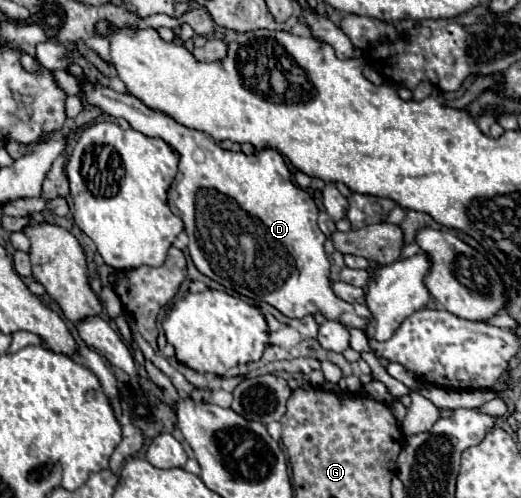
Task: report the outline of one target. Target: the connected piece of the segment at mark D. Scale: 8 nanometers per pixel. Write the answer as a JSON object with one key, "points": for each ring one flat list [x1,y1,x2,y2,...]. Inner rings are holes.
{"points":[[69,63,67,71,77,79,79,87,81,87,81,95,89,105,99,107,103,113,107,113,111,117,127,119,133,129,137,129,149,137,161,137,173,151,179,153,181,179,175,187,175,191,179,195,175,199,175,207,177,207,177,213,183,219,185,231,189,235,189,255,191,255,195,267,203,275,221,283,227,289,237,291,239,295,245,295,249,299,259,299,259,301,273,305,285,317,301,319,305,315,321,313,325,319,341,321,341,325,345,325,345,329,357,327,357,329,365,331,365,321,369,321,369,309,365,309,363,303,357,303,357,305,347,303,331,291,329,259,323,249,325,235,317,227,319,209,317,209,313,197,305,189,293,185,291,171,289,171,281,153,277,153,275,149,263,149,253,155,225,151,217,143,213,143,209,135,189,129,165,113,149,109,137,97,127,95,127,93,117,93,111,87,103,87,99,83,89,81,77,63]]}

